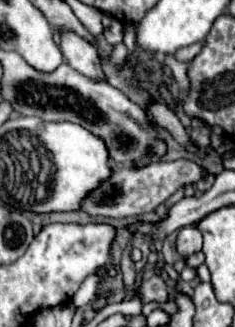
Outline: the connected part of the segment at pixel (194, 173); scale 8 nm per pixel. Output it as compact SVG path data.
M153 161L149 165L141 167L129 167L115 163L113 165L113 175L103 181L93 193L89 193L83 201L83 209L89 215L105 215L105 217L137 217L143 213L149 213L157 209L161 203L165 203L179 187L183 185L195 185L199 179L209 175L207 169L193 161Z

